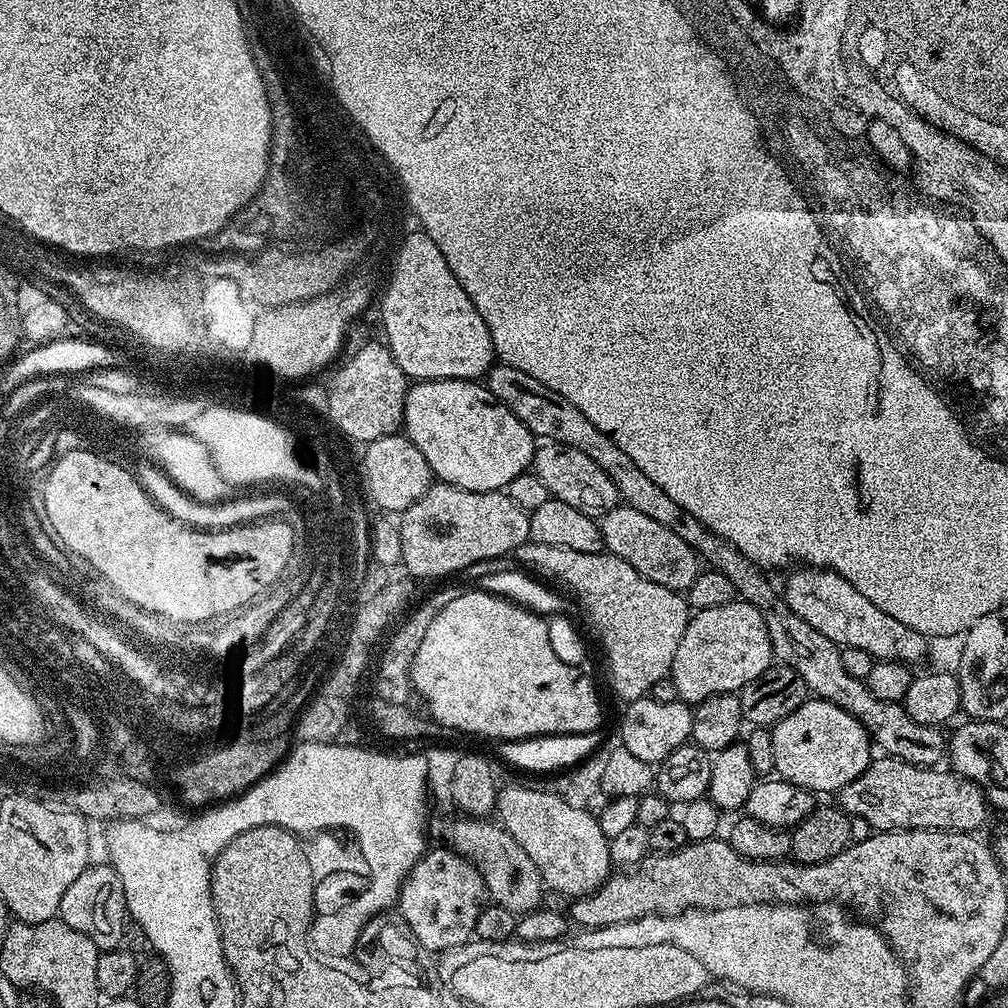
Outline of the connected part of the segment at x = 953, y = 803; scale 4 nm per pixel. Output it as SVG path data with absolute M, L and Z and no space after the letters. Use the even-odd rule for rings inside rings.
M881 755L854 782L840 789L838 807L850 817L866 818L870 828L878 832L937 828L943 832L979 833L990 813L984 791L964 776L940 770L936 766L920 768L895 756Z

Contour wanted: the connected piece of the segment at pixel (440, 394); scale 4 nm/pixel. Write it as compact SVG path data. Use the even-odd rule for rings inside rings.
M422 380L413 383L404 399L402 432L422 452L437 481L471 492L507 489L518 474L529 471L538 447L532 432L483 383L474 380Z

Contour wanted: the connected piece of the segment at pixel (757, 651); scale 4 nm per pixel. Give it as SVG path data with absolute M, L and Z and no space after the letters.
M737 598L726 606L701 608L689 619L686 634L682 634L682 642L678 642L670 675L674 686L678 686L680 699L695 706L714 694L739 693L773 663L770 634L763 614Z

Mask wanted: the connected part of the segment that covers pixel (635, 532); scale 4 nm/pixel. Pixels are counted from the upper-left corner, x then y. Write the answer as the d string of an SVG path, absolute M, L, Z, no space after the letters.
M617 506L599 517L598 523L605 549L630 562L630 566L634 566L638 574L650 578L650 582L658 582L658 586L683 593L702 571L702 561L696 555L695 548L682 542L682 538L678 538L674 530L666 530L662 522L654 522L654 518L646 518L646 514L638 514L638 510Z

